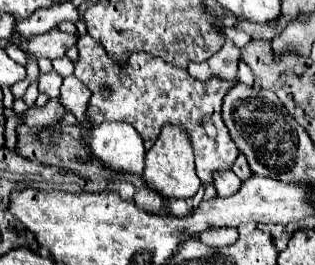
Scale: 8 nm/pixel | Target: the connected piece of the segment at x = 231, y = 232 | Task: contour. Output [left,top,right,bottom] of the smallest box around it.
[199,227,237,247]

